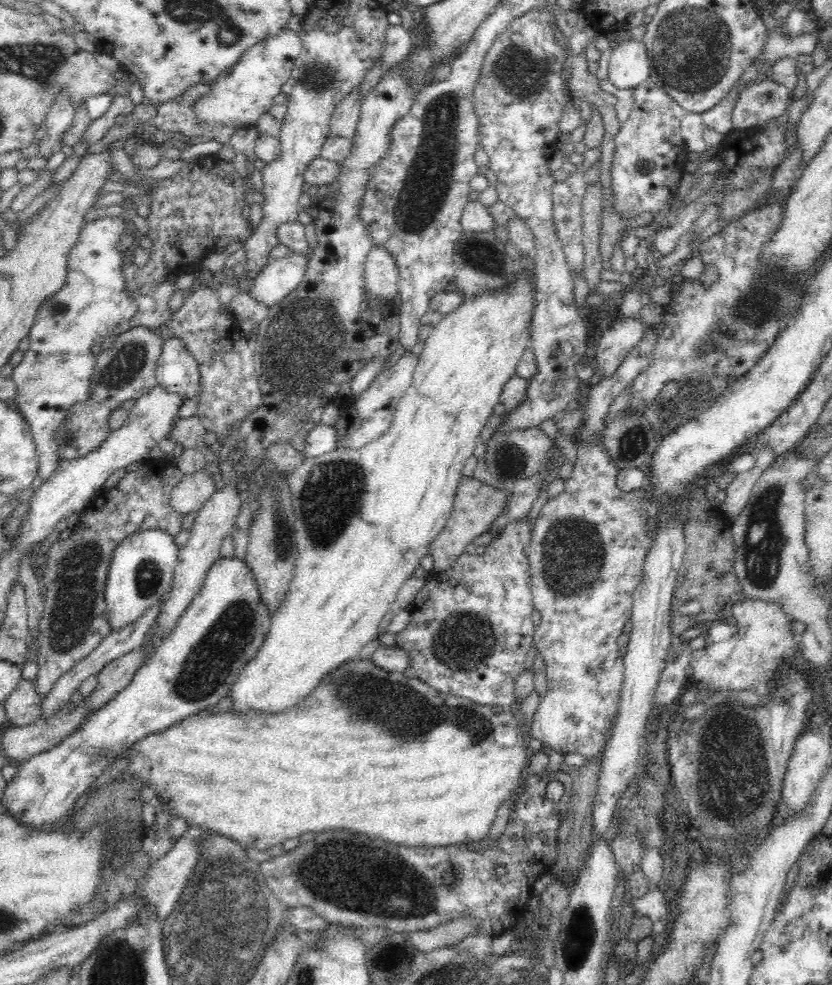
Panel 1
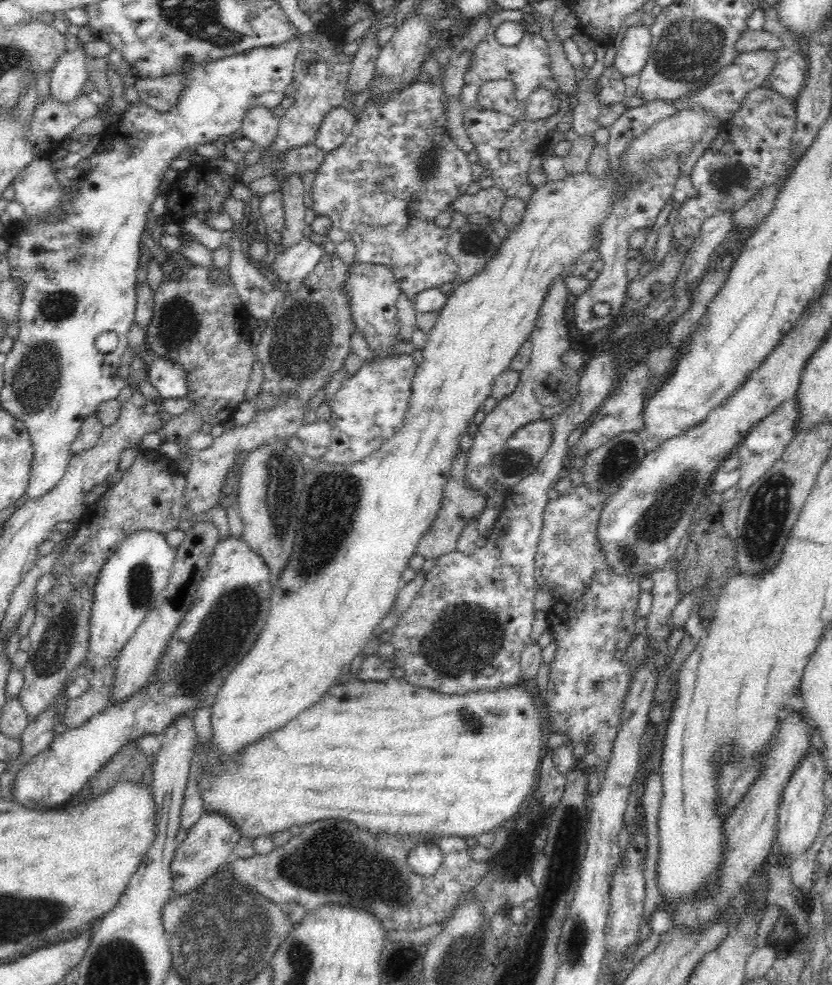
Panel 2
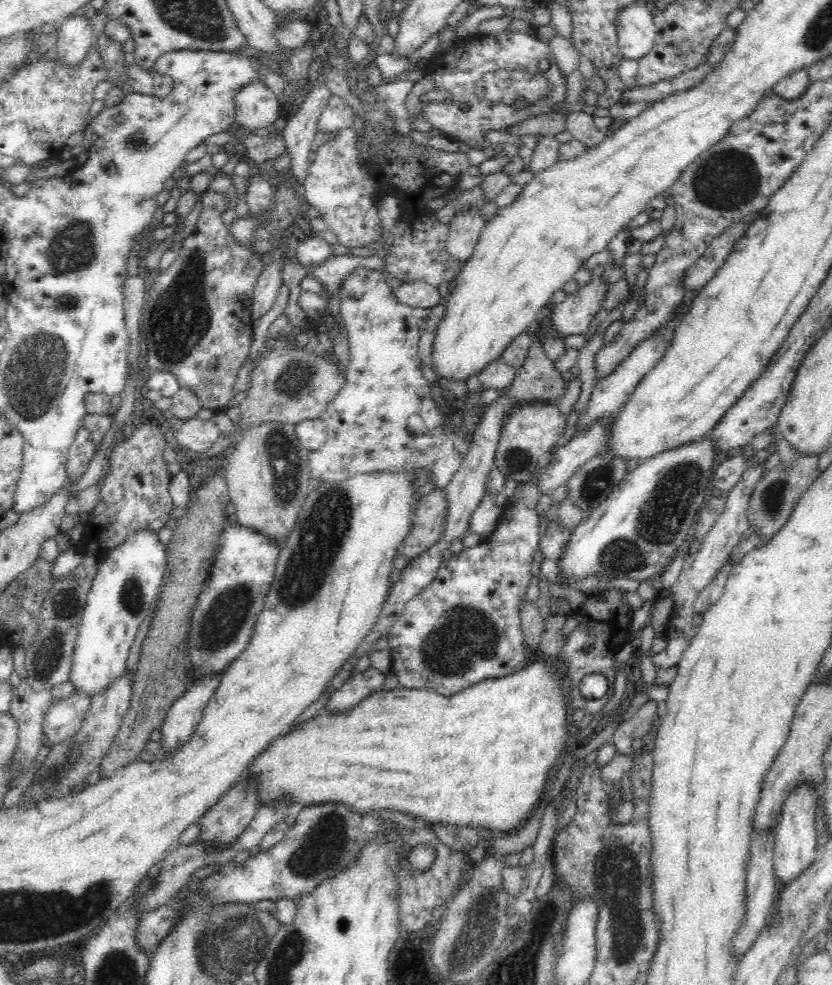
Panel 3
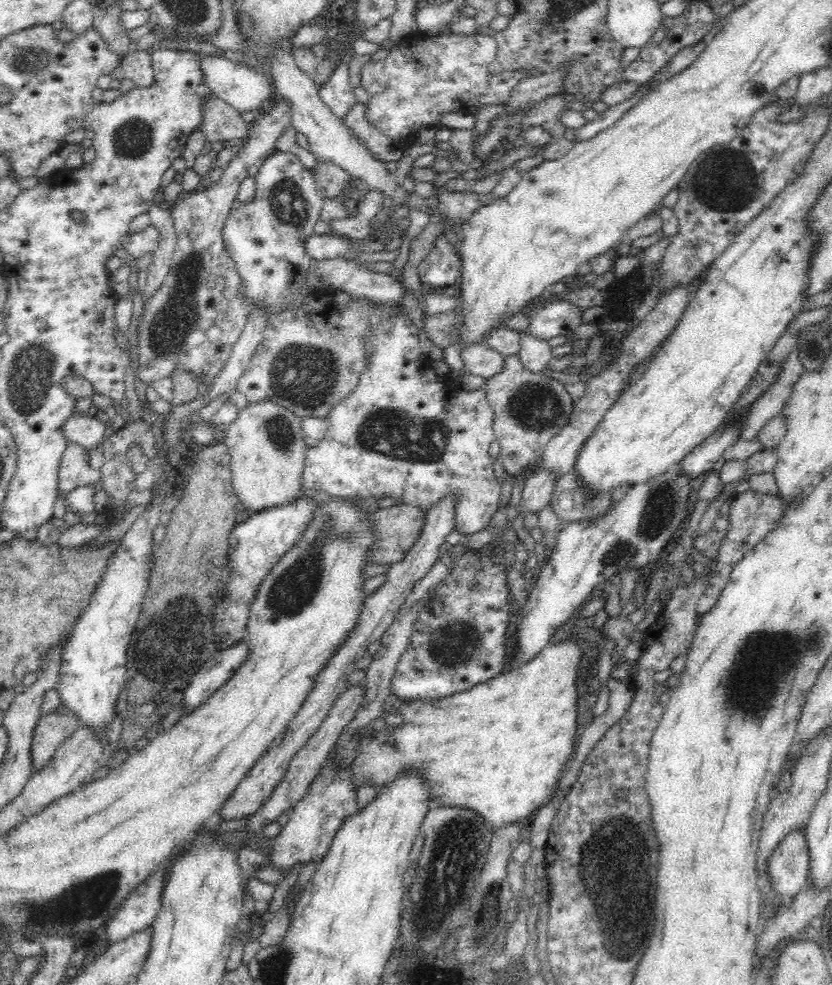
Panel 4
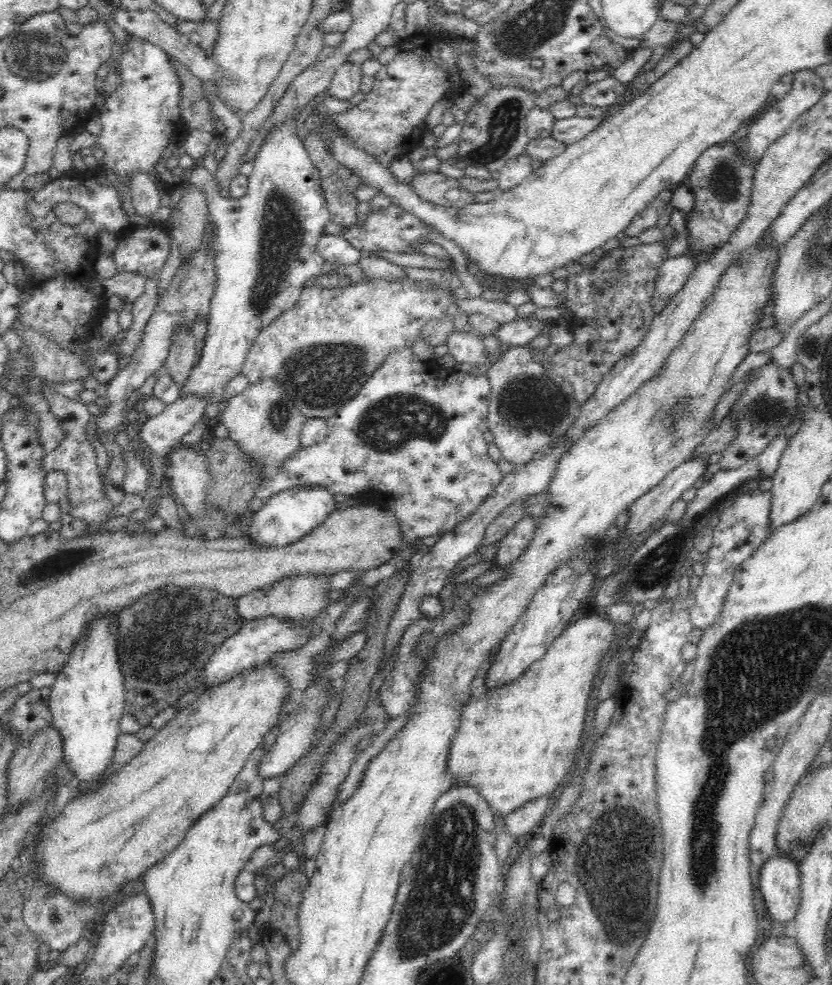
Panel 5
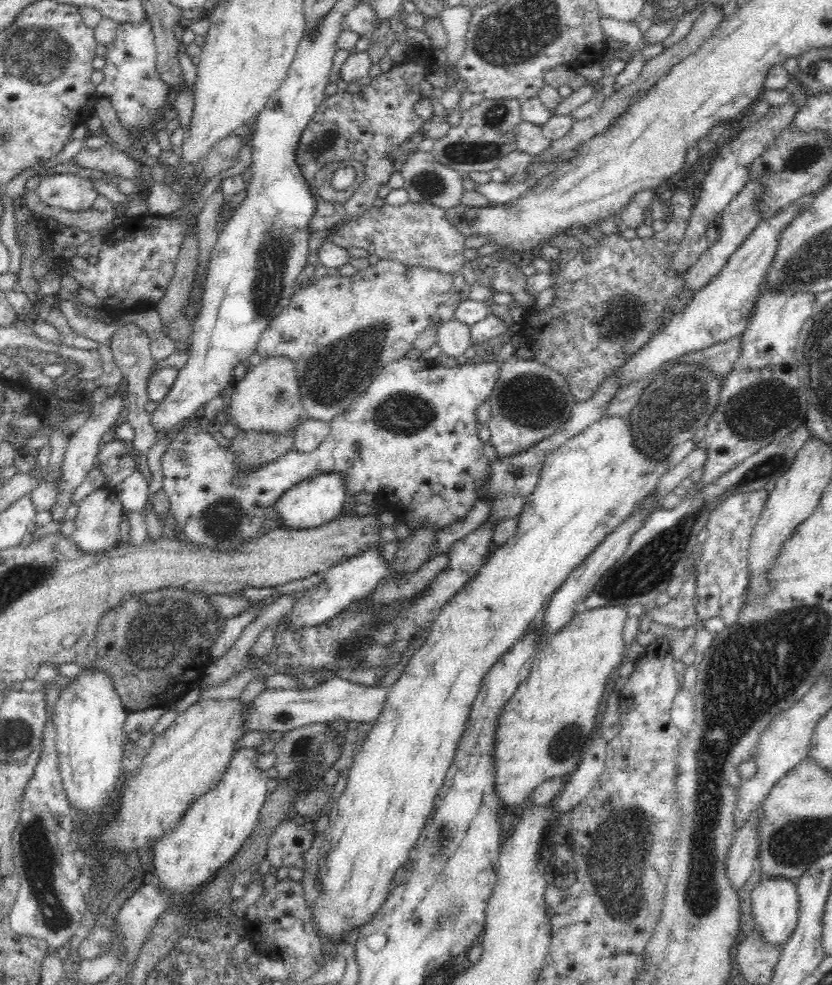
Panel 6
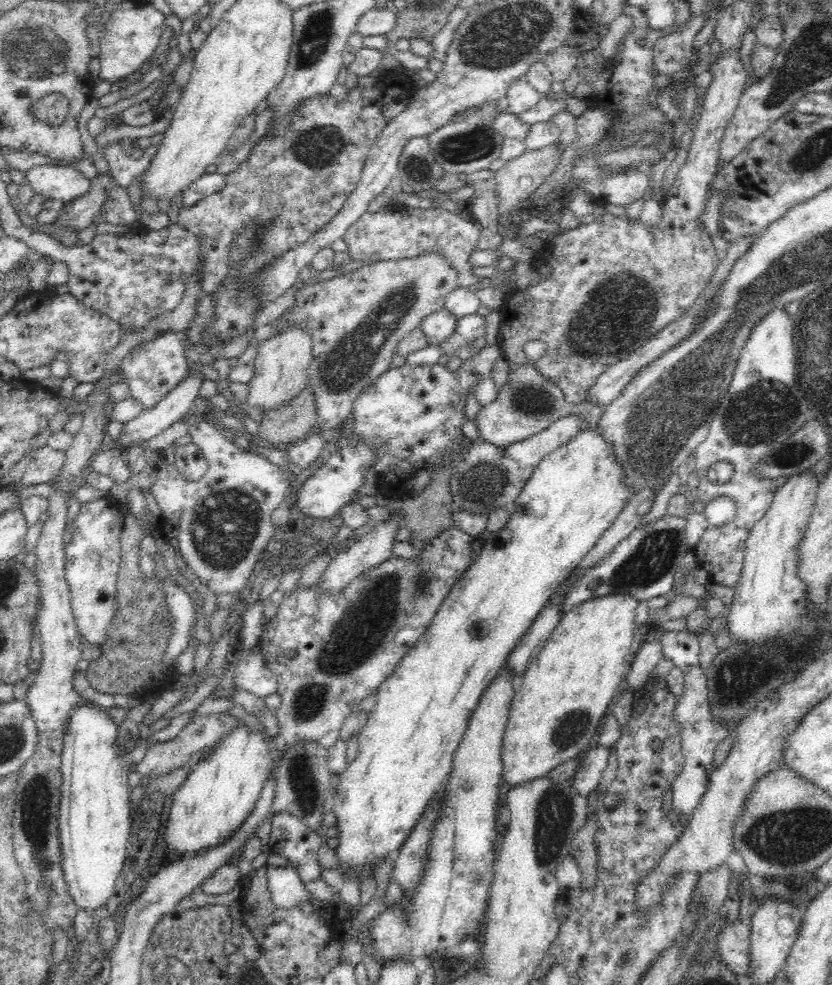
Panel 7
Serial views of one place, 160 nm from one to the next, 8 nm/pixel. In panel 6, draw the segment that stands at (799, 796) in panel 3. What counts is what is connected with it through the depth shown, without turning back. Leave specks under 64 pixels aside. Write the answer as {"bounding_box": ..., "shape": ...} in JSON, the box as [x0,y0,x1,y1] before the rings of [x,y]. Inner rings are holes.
{"bounding_box":[751,877,799,947],"shape":[[[768,877],[751,892],[751,916],[762,939],[774,947],[782,947],[792,936],[799,917],[799,896],[793,879]]]}

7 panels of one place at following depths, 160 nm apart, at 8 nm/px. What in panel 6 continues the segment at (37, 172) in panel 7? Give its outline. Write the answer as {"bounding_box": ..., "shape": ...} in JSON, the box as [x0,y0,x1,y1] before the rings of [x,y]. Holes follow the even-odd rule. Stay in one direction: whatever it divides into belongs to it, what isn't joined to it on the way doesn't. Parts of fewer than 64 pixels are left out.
{"bounding_box":[35,174,99,212],"shape":[[[72,174],[44,177],[35,192],[43,204],[70,212],[90,209],[99,195],[92,180]]]}

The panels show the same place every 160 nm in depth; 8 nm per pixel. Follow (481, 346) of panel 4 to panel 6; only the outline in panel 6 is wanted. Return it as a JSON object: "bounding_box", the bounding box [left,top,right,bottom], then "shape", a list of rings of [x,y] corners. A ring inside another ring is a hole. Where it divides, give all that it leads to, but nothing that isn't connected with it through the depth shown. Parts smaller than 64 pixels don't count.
{"bounding_box":[436,318,473,357],"shape":[[[456,318],[438,324],[436,342],[441,348],[441,352],[455,357],[464,355],[468,346],[473,345],[468,328],[466,324]]]}

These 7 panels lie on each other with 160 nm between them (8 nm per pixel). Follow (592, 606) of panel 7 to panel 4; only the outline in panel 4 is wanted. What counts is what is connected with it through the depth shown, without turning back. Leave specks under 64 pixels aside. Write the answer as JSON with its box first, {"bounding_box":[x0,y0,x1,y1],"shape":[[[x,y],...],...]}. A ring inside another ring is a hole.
{"bounding_box":[351,636,588,829],"shape":[[[571,636],[550,644],[532,660],[510,666],[499,676],[476,687],[440,699],[403,702],[400,715],[404,724],[394,730],[384,730],[372,736],[366,728],[359,755],[351,764],[352,779],[357,789],[364,781],[376,783],[378,791],[396,779],[402,770],[418,770],[424,774],[432,801],[442,806],[459,806],[477,812],[493,829],[510,822],[534,816],[536,811],[557,792],[572,748],[576,744],[577,682],[584,673],[582,662],[588,645]]]}

